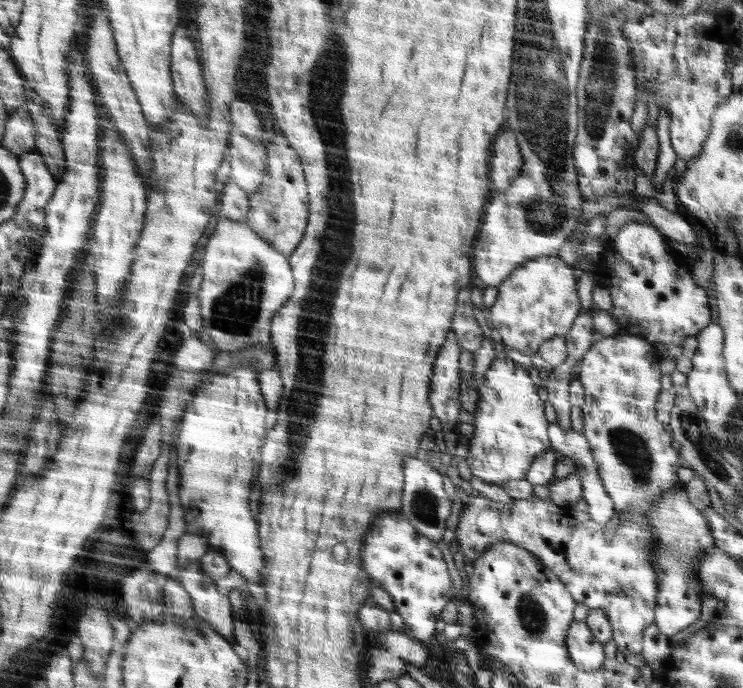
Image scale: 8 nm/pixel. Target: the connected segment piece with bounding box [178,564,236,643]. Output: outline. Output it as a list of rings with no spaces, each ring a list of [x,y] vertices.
[[[192,564],[180,571],[180,584],[191,596],[196,614],[204,619],[216,631],[235,643],[234,612],[228,598],[222,597],[216,589],[216,582],[202,574],[200,564]]]

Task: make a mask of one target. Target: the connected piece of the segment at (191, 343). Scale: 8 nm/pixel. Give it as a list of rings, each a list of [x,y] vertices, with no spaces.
[[[198,336],[182,341],[173,357],[173,364],[178,370],[204,371],[213,364],[213,348],[201,341]]]

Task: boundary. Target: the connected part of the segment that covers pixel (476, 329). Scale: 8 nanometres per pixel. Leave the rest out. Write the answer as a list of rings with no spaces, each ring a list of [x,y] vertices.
[[[464,288],[461,292],[453,316],[453,331],[458,344],[473,353],[482,344],[483,332],[472,311],[471,288]]]

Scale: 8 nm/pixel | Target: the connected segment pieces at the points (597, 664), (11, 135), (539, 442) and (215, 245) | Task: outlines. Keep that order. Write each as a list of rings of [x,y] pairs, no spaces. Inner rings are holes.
[[[584,620],[576,621],[571,625],[567,646],[571,661],[580,670],[588,672],[598,670],[606,660],[602,642],[592,634]]]
[[[20,105],[9,118],[6,135],[1,143],[16,155],[22,156],[35,149],[36,137],[32,114],[26,105]]]
[[[498,353],[486,371],[484,382],[475,387],[479,393],[476,424],[465,460],[472,475],[482,482],[502,486],[504,481],[526,479],[535,458],[550,448],[544,402],[528,373],[511,358]]]
[[[223,216],[214,224],[200,268],[203,280],[197,297],[203,326],[218,351],[236,352],[265,340],[273,317],[287,304],[295,290],[290,258],[260,238],[246,222]]]

